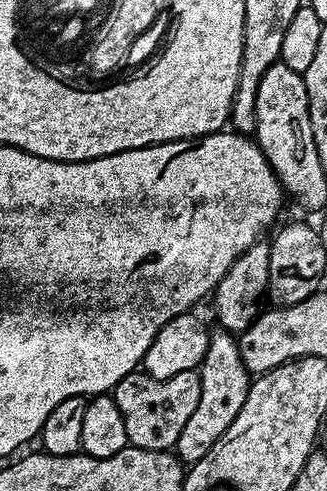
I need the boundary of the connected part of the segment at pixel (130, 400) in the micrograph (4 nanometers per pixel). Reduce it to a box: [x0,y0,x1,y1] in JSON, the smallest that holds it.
[110,369,202,451]

